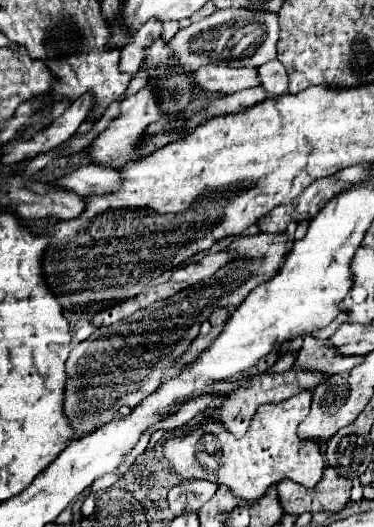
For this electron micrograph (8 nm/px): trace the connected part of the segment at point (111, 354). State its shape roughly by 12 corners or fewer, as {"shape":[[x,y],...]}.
{"shape":[[286,234],[76,344],[64,412],[78,436],[134,410],[212,308],[236,308],[286,254]]}

